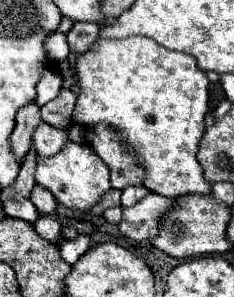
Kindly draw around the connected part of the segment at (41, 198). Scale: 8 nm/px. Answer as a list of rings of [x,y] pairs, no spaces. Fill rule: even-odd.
[[[36,185],[34,189],[32,189],[32,203],[36,205],[36,209],[40,211],[40,213],[44,213],[44,215],[48,215],[48,213],[54,213],[54,209],[56,209],[56,201],[54,201],[54,197],[52,197],[52,193],[50,191],[46,191],[44,187],[40,187],[40,185]]]

